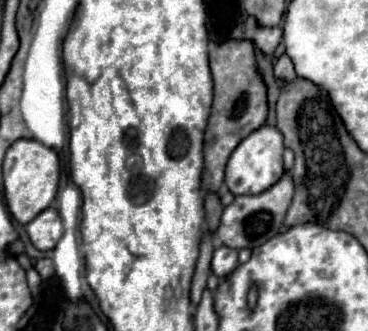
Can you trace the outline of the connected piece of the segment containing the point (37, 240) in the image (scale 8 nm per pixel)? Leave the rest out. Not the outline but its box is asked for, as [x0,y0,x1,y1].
[27,208,65,252]

